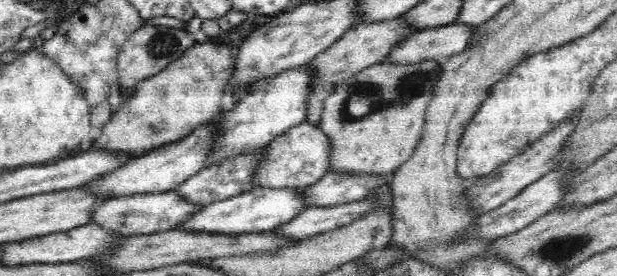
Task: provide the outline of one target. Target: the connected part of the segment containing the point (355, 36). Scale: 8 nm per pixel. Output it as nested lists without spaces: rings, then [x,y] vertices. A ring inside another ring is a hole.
[[[401,16],[383,21],[359,24],[355,29],[349,29],[329,49],[325,49],[323,53],[318,53],[313,57],[308,65],[311,68],[311,72],[313,72],[313,76],[315,76],[315,79],[313,79],[315,90],[306,110],[306,122],[318,125],[321,122],[323,103],[325,103],[329,95],[335,93],[335,89],[337,89],[340,81],[353,77],[362,69],[375,64],[385,63],[387,57],[389,57],[389,53],[397,47],[397,43],[401,43],[405,37],[409,37],[415,31],[419,31],[419,29],[415,29],[413,26],[404,23]]]

